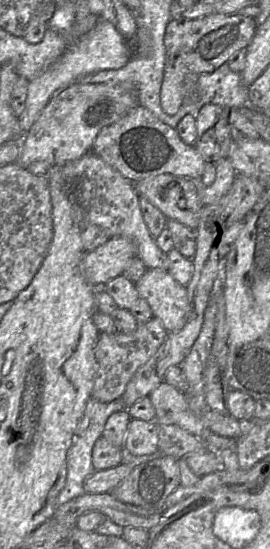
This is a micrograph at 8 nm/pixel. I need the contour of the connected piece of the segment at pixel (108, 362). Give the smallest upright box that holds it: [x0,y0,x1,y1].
[90,317,167,402]

